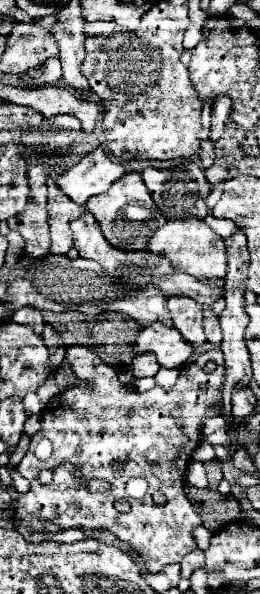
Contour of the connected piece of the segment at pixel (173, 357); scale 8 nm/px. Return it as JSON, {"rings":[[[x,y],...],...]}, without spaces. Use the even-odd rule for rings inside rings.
{"rings":[[[150,324],[138,332],[134,342],[134,354],[152,352],[160,366],[164,368],[180,368],[194,352],[190,344],[182,342],[176,328],[166,328],[164,324]]]}

